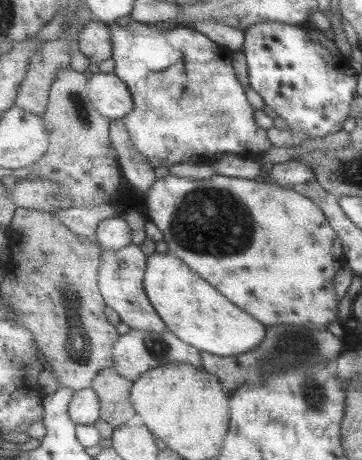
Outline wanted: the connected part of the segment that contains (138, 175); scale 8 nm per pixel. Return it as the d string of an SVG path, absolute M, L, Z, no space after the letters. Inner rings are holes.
M112 120L111 141L119 154L119 163L123 166L124 176L136 191L146 196L157 179L151 162L137 149L127 124L122 120Z

